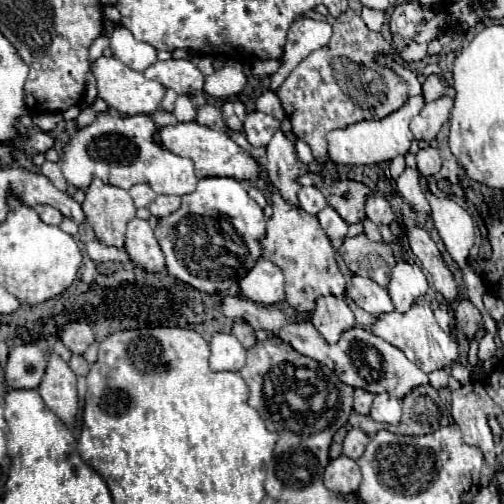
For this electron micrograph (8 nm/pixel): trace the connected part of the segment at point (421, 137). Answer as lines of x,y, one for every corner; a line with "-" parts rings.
441,97
437,101
431,101
423,107
423,111
411,121
411,131
417,141
431,141
443,127
443,123
449,119
449,113
453,109
451,97

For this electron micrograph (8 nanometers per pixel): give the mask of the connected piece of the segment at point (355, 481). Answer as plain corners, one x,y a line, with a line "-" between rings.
341,455
341,457
329,461
329,465
325,469
327,489
347,495
347,493
355,493
359,483
361,483
361,471
353,459

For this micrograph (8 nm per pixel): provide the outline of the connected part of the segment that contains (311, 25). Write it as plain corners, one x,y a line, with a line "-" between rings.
309,17
297,19
287,33
287,49
281,57
283,63
279,71
271,75
271,89
277,91
291,73
291,69
295,69
295,65
299,65
315,49
327,45
329,39
331,39
331,25
327,21
315,21

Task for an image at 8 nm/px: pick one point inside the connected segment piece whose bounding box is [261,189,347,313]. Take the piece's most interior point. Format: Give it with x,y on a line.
295,242

